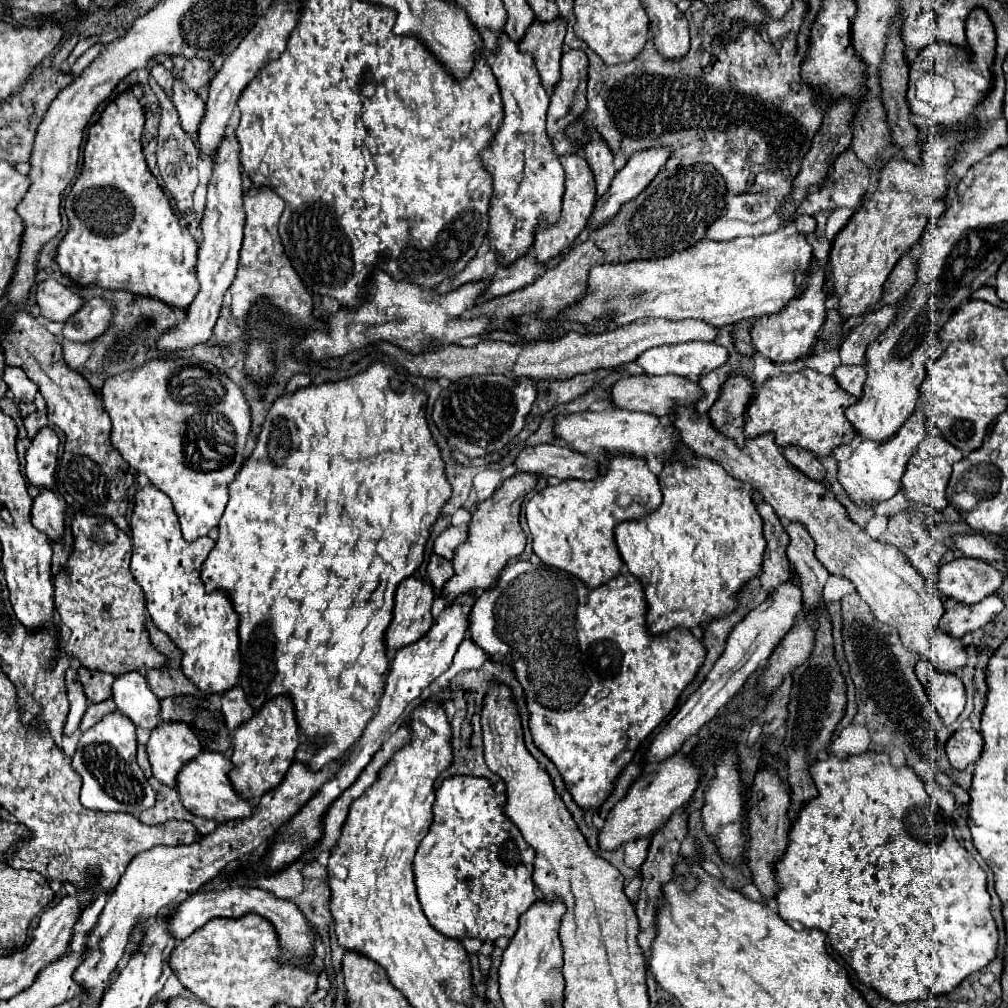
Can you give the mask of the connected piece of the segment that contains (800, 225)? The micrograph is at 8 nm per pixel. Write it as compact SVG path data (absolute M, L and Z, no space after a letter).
M798 215L794 223L796 223L798 233L802 233L802 235L808 235L808 233L816 231L816 219L810 217L810 215Z

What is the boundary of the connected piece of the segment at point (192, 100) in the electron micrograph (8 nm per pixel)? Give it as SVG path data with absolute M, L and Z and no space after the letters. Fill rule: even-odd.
M174 77L174 89L172 89L172 101L178 109L180 123L184 131L192 137L196 137L196 129L200 125L200 119L204 115L204 101L196 91L190 91L180 77Z

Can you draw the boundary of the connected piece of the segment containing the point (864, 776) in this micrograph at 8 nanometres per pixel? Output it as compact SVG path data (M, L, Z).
M866 751L860 755L850 755L846 759L828 755L826 761L814 761L810 773L816 781L818 797L812 801L806 801L802 805L802 811L796 813L790 835L788 835L790 839L788 849L784 851L784 857L780 857L780 861L776 861L774 865L774 875L776 875L776 885L778 885L776 901L778 901L780 917L788 923L800 921L804 927L824 931L830 939L830 945L850 963L858 979L894 1003L930 999L934 995L948 993L956 985L960 985L964 977L986 967L994 959L996 943L998 943L996 921L990 909L990 893L986 889L986 873L980 867L980 863L976 863L976 859L956 841L956 837L952 835L954 833L952 821L948 821L944 811L930 799L930 795L926 793L924 781L914 773L914 769L908 765L894 767L888 759L888 753L884 751L880 753Z

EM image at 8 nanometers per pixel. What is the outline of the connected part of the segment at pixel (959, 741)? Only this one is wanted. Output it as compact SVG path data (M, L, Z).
M960 727L946 743L946 755L954 769L966 769L970 763L978 761L982 755L984 739L980 731L972 727Z

